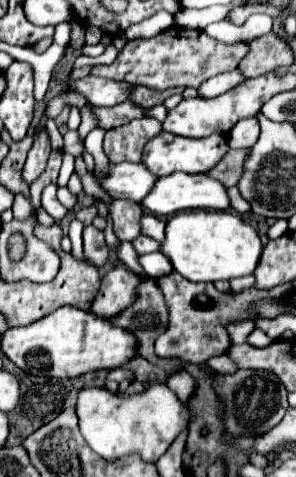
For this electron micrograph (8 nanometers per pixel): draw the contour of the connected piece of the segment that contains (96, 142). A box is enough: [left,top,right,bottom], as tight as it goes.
[84,129,108,165]

